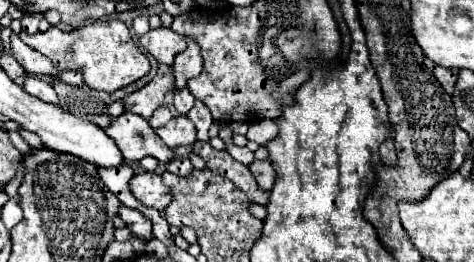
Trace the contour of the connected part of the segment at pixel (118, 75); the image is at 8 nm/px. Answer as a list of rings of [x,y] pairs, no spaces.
[[[96,20],[76,30],[50,28],[48,32],[38,32],[34,36],[20,32],[20,40],[26,42],[36,52],[50,58],[62,70],[78,70],[84,74],[84,82],[94,90],[104,90],[108,94],[126,88],[128,84],[140,80],[150,72],[148,58],[132,42],[130,30],[120,20]]]

